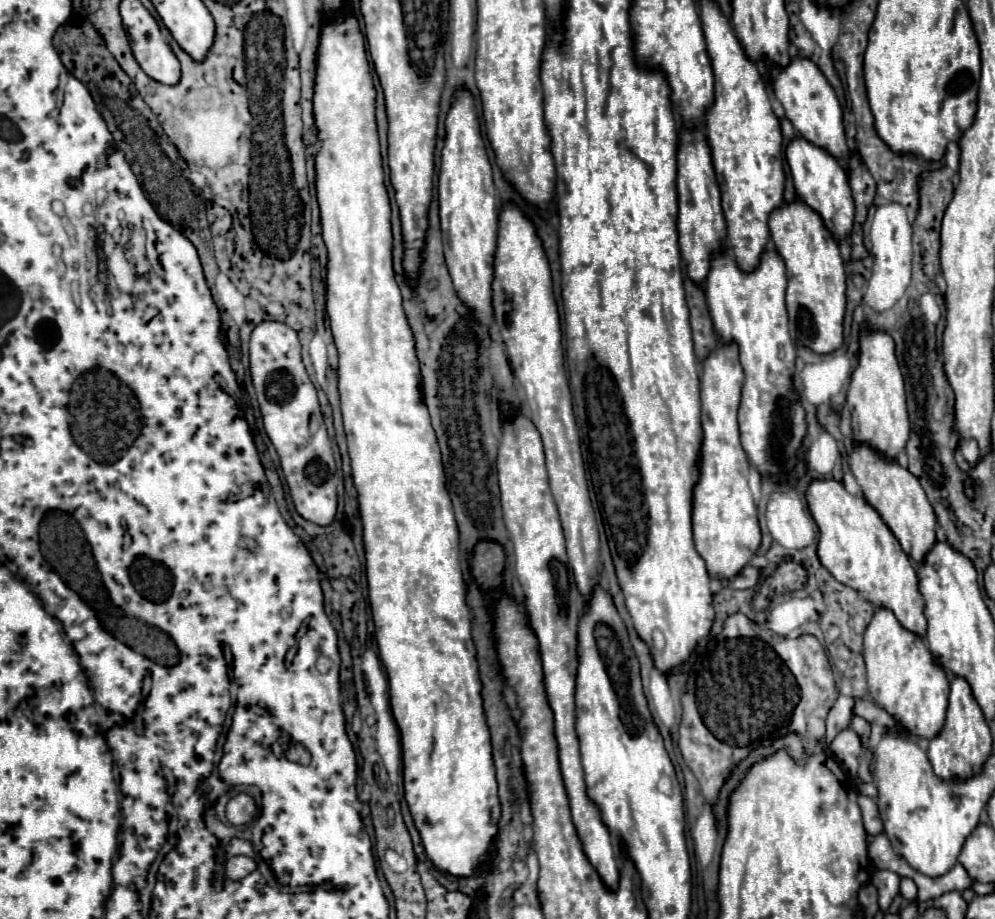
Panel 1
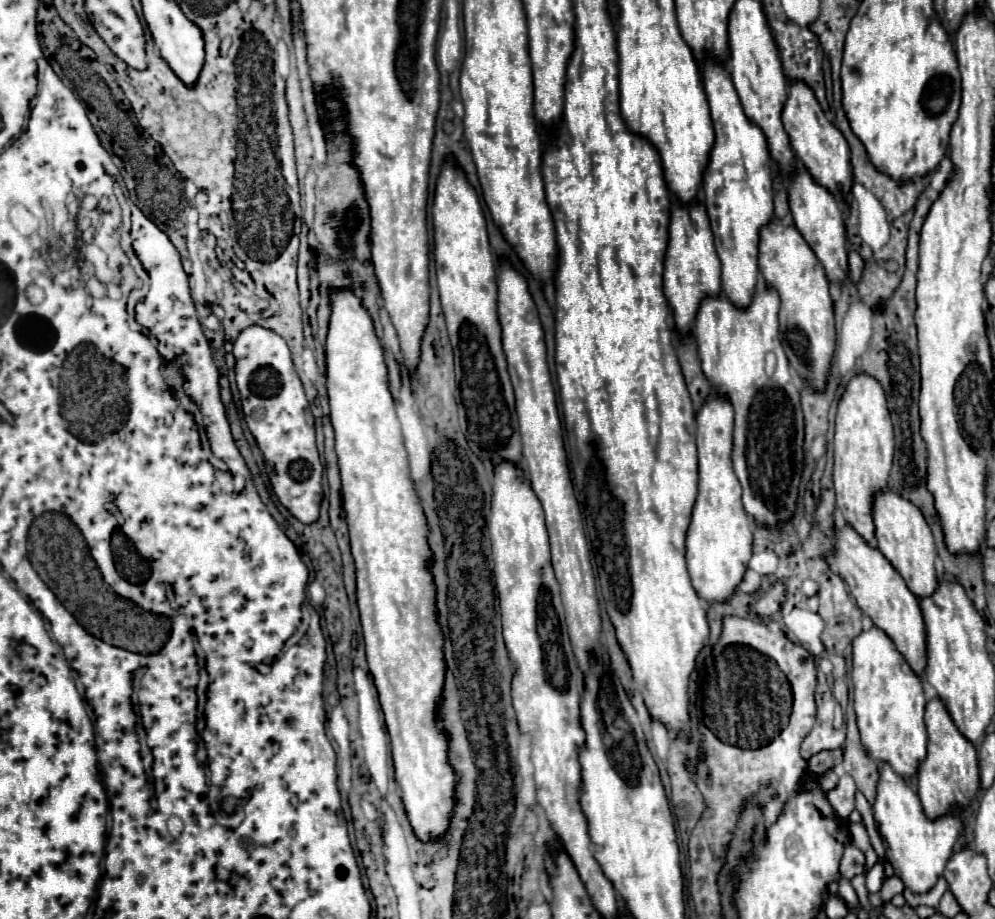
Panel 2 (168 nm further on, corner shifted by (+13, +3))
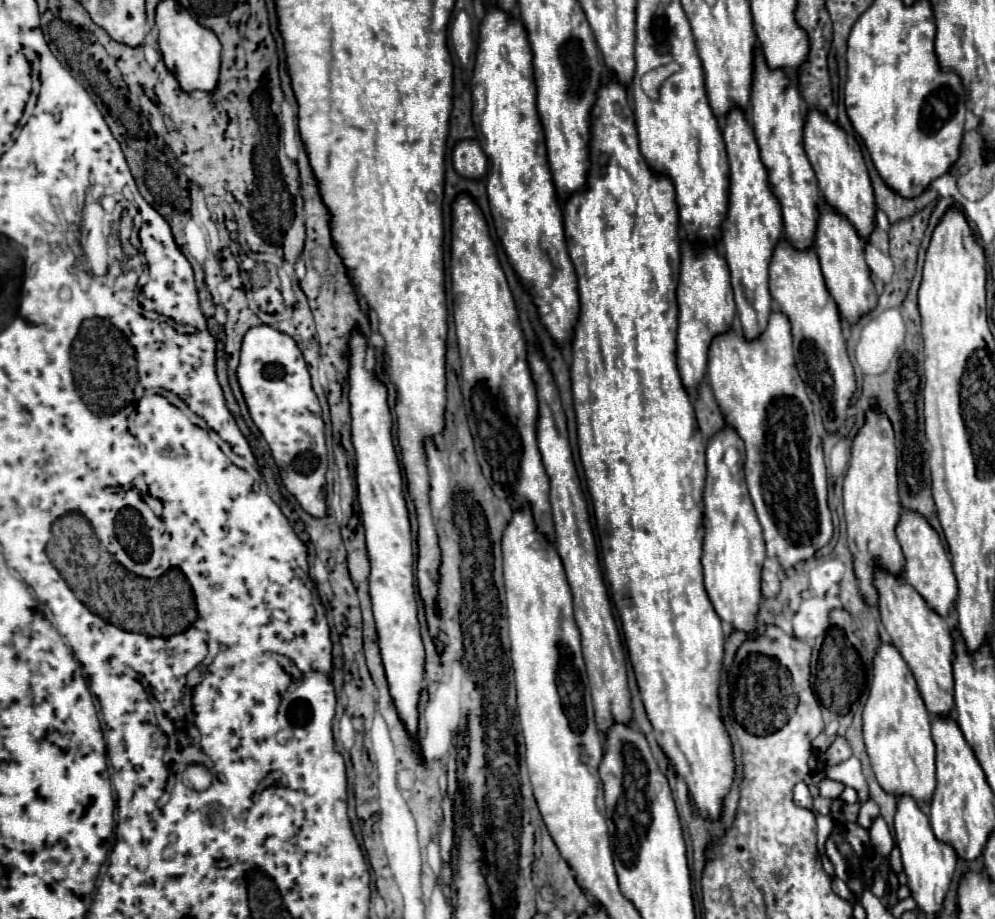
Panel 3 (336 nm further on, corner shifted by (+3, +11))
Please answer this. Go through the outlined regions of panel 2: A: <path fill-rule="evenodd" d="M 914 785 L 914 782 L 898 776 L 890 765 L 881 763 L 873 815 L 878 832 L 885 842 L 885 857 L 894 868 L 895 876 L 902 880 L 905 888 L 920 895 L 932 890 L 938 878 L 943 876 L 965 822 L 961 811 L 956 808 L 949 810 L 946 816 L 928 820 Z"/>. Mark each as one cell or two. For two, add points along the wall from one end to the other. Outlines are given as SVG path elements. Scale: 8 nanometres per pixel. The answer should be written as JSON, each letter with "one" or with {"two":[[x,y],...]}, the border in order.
{"A":"one"}

